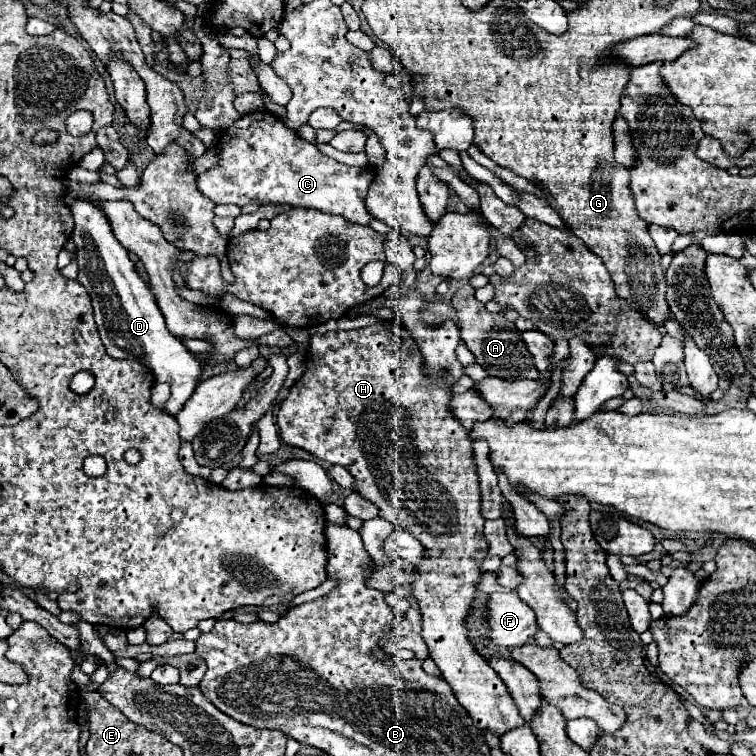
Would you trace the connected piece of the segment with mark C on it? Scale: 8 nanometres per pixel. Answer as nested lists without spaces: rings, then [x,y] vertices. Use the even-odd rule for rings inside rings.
[[[256,111],[250,115],[242,115],[236,123],[224,129],[218,139],[218,157],[220,157],[218,165],[198,175],[198,191],[206,195],[208,199],[212,199],[216,205],[234,203],[238,207],[244,207],[252,201],[260,205],[288,203],[294,207],[312,207],[328,215],[340,215],[350,223],[368,225],[372,221],[372,217],[366,213],[364,197],[366,197],[366,189],[370,187],[370,181],[374,179],[374,169],[342,165],[322,155],[314,145],[300,139],[296,131],[288,129],[276,115],[268,111]]]

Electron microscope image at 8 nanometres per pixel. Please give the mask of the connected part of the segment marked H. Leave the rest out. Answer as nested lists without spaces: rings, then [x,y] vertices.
[[[390,321],[358,331],[328,331],[324,335],[314,335],[304,365],[304,375],[290,387],[290,393],[280,403],[276,415],[282,441],[308,451],[322,461],[346,467],[354,477],[354,491],[378,507],[378,517],[394,523],[396,529],[412,533],[424,545],[424,559],[432,561],[432,565],[414,565],[418,577],[410,583],[410,595],[420,605],[420,635],[430,649],[430,657],[438,663],[458,703],[468,711],[480,731],[504,735],[526,725],[504,681],[472,647],[464,627],[464,617],[474,601],[476,583],[482,577],[480,563],[488,553],[488,545],[482,535],[484,519],[480,515],[480,489],[472,445],[464,445],[470,437],[462,425],[454,421],[454,415],[448,409],[452,385],[434,385],[434,381],[426,377],[418,345],[414,345],[414,339],[404,327]]]

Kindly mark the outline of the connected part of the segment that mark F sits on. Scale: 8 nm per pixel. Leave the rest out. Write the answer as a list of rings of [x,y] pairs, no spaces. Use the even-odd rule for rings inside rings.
[[[492,593],[486,603],[486,639],[502,647],[518,647],[534,641],[538,623],[534,611],[514,593]]]

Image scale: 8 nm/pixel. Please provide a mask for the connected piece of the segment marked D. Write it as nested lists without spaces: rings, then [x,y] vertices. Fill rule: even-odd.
[[[74,201],[70,211],[76,223],[72,241],[76,243],[76,257],[80,267],[78,281],[92,297],[94,319],[106,353],[116,359],[138,361],[152,369],[156,381],[164,381],[172,387],[172,395],[164,407],[170,415],[178,415],[198,385],[198,379],[202,375],[200,361],[184,347],[178,337],[166,329],[154,295],[136,273],[134,263],[128,259],[128,251],[122,249],[120,241],[112,235],[110,223],[106,221],[102,209],[86,201]],[[158,367],[164,369],[158,373]]]

